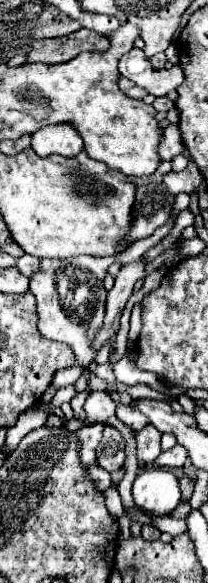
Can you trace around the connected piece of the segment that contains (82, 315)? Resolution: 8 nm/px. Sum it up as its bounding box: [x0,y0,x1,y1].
[30,193,190,365]

